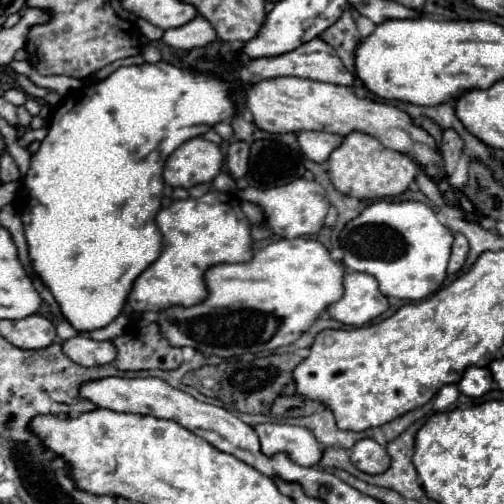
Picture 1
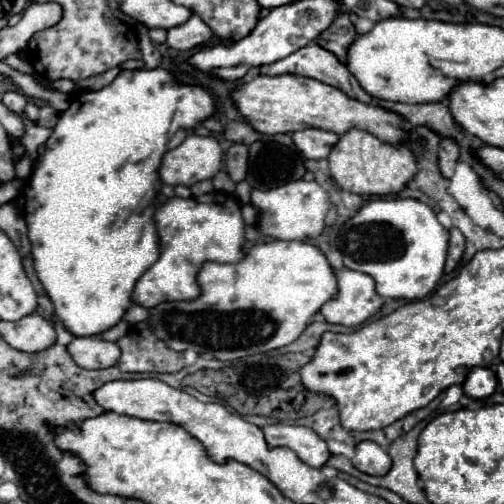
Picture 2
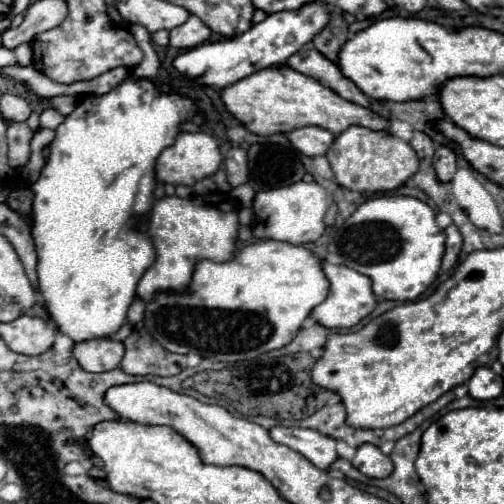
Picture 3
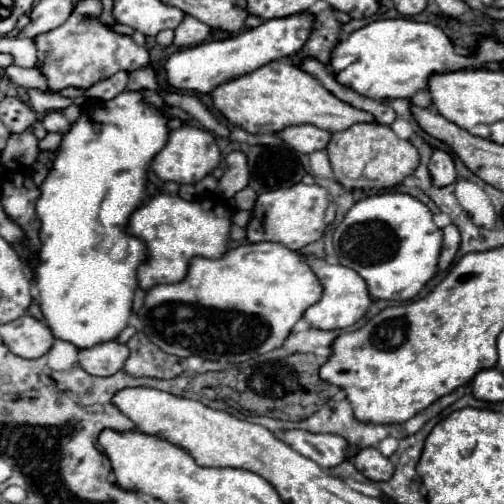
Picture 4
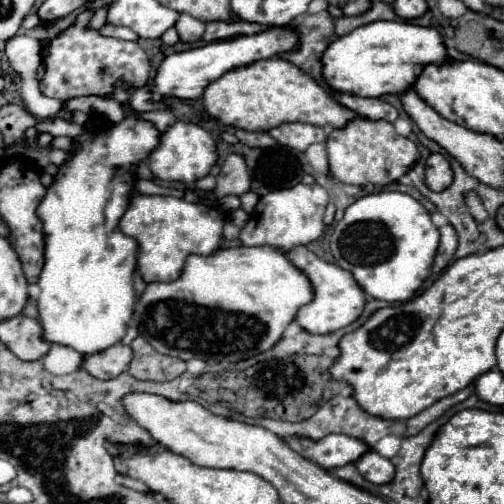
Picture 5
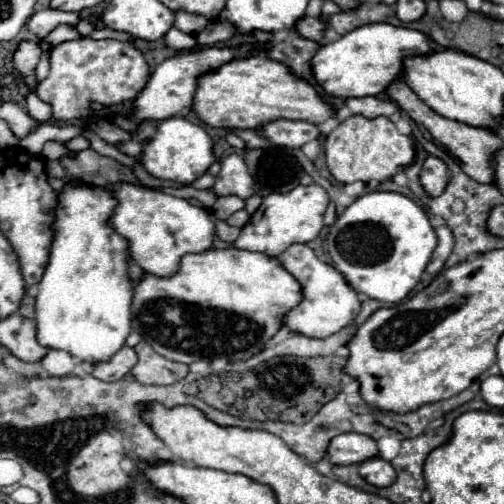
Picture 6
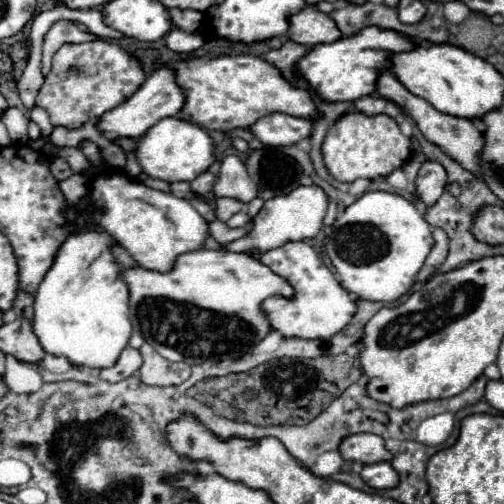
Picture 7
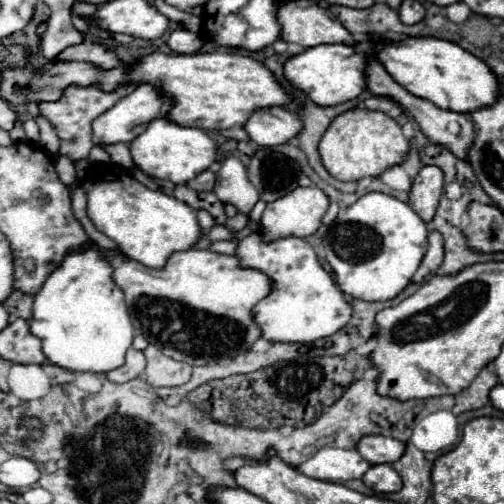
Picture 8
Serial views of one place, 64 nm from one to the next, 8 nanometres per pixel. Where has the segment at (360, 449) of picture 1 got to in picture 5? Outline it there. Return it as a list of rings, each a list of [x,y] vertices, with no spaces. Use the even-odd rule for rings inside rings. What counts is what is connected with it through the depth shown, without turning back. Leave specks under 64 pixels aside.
[[[374,450],[362,454],[354,464],[358,472],[372,484],[388,484],[394,476],[394,464]]]

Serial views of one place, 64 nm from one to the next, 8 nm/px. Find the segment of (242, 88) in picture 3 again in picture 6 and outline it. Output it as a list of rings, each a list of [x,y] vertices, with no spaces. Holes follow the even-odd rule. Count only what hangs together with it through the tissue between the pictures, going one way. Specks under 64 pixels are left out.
[[[250,56],[242,60],[232,60],[224,64],[214,74],[204,74],[198,78],[198,90],[192,108],[198,118],[214,128],[250,128],[258,130],[272,120],[306,120],[312,124],[322,124],[324,120],[336,116],[336,108],[324,102],[312,84],[292,74],[292,70],[268,56]]]

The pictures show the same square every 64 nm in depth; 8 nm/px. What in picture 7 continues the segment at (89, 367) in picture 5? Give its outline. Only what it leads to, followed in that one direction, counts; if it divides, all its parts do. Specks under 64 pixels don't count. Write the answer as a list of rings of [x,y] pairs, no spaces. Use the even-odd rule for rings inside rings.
[[[126,346],[124,352],[120,354],[120,358],[116,360],[116,364],[112,368],[102,368],[98,372],[98,376],[106,382],[120,382],[132,374],[138,372],[138,368],[142,366],[142,356],[138,350]]]

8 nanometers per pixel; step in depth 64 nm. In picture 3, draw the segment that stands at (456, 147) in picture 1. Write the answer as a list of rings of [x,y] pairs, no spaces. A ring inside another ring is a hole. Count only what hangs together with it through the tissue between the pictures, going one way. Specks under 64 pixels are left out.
[[[438,146],[436,150],[436,160],[434,160],[438,178],[442,182],[450,182],[454,172],[456,172],[456,154],[450,146]]]

